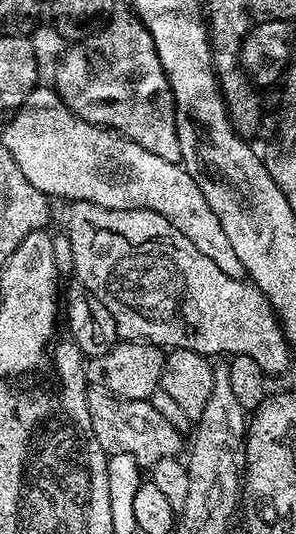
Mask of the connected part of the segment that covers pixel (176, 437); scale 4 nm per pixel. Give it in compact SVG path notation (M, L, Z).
M93 390L89 393L89 409L91 410L91 426L95 430L95 438L99 438L99 446L103 446L103 450L109 456L129 454L140 466L152 466L161 460L171 460L182 455L182 433L178 432L170 422L167 422L149 400L121 400L109 392Z

